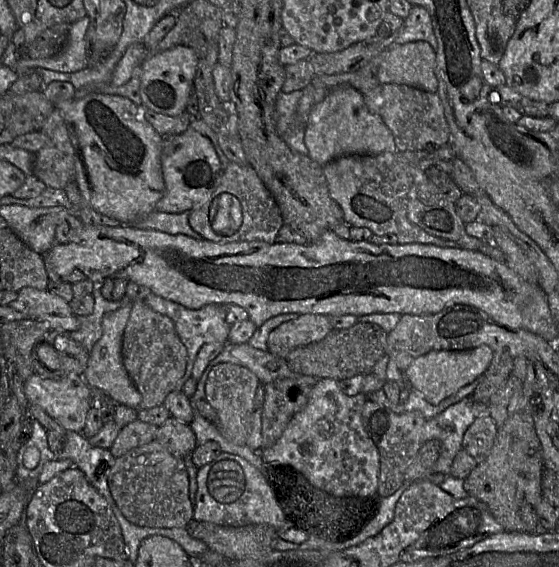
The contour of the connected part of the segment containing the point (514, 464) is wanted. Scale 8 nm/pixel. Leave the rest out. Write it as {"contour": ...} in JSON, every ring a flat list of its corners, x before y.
{"contour":[[519,410,498,427,491,451,464,479,463,488,469,496,488,506,490,513,505,531,537,532,539,520,535,508,543,499,542,471,542,447,533,418,526,410]]}

